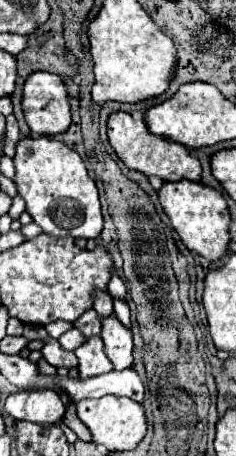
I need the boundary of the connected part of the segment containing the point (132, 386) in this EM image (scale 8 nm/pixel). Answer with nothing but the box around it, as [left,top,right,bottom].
[58,368,144,402]

